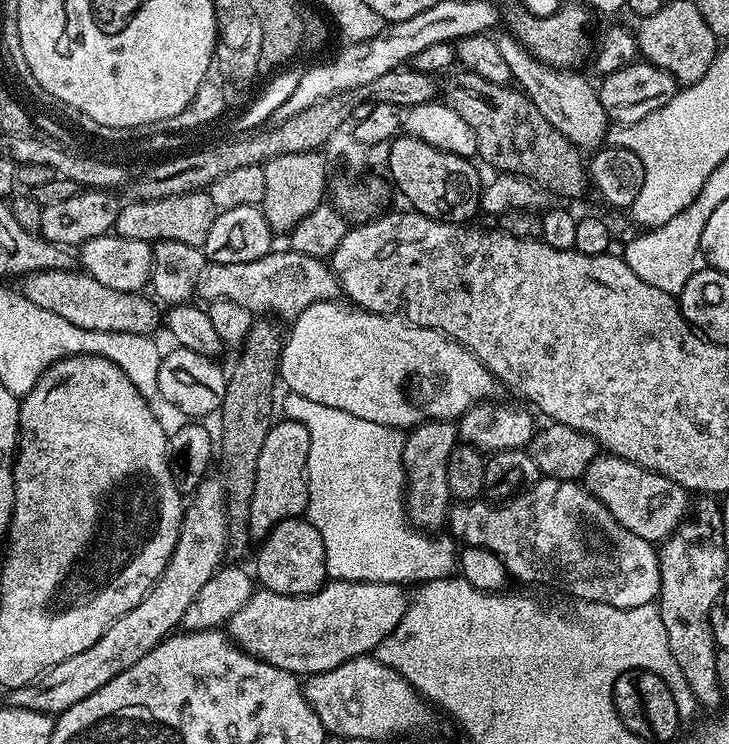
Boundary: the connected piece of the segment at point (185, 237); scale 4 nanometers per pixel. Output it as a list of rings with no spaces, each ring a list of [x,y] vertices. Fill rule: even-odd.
[[[207,190],[187,192],[161,200],[132,200],[121,207],[114,232],[122,238],[138,238],[150,245],[157,244],[160,240],[169,240],[203,248],[206,234],[210,234],[210,226],[214,226],[217,215],[218,210]]]

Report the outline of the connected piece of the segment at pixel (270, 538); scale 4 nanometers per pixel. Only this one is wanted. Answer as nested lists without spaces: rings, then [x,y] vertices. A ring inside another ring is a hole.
[[[295,516],[278,522],[278,526],[271,528],[259,544],[254,576],[261,589],[287,596],[305,596],[323,588],[329,579],[326,570],[326,548],[322,546],[322,536],[306,518]]]

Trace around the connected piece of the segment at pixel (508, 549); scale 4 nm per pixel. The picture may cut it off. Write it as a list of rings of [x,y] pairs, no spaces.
[[[542,478],[534,487],[525,488],[503,502],[477,498],[453,503],[446,528],[457,536],[455,539],[461,545],[485,548],[494,553],[513,581],[545,584],[580,602],[589,600],[615,608],[633,608],[653,603],[660,594],[660,558],[653,541],[638,538],[638,534],[626,530],[626,526],[622,526],[622,522],[618,522],[618,518],[614,518],[614,514],[606,510],[606,506],[598,502],[598,498],[594,498],[594,494],[590,494],[583,483],[575,480]]]

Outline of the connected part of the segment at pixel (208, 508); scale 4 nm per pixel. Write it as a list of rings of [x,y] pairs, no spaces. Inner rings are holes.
[[[204,478],[194,488],[197,496],[187,501],[184,509],[184,523],[180,526],[178,542],[166,570],[162,570],[159,580],[152,583],[152,589],[122,618],[118,618],[90,646],[90,650],[82,650],[82,654],[74,654],[74,658],[66,658],[66,662],[58,662],[47,669],[44,675],[37,676],[31,684],[11,689],[7,693],[7,703],[14,708],[29,708],[35,712],[59,714],[65,712],[74,702],[82,702],[82,698],[90,698],[94,690],[102,690],[110,678],[118,678],[122,670],[130,670],[134,662],[146,658],[154,646],[158,646],[168,636],[173,635],[181,627],[184,615],[190,602],[198,598],[198,590],[210,582],[210,578],[221,567],[228,546],[228,515],[224,509],[226,495],[224,485],[219,479]]]

